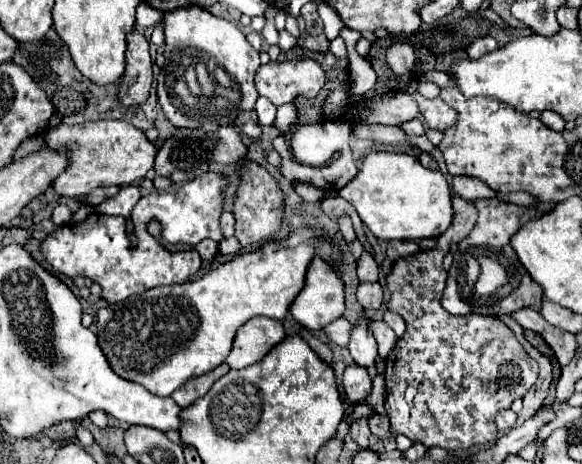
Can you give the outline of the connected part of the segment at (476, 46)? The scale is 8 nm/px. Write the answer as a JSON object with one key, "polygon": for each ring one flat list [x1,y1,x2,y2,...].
{"polygon":[[480,37,480,39,474,39,470,45,468,45,468,55,472,59,478,59,490,51,494,51,498,47,498,41,492,39,492,37]]}

